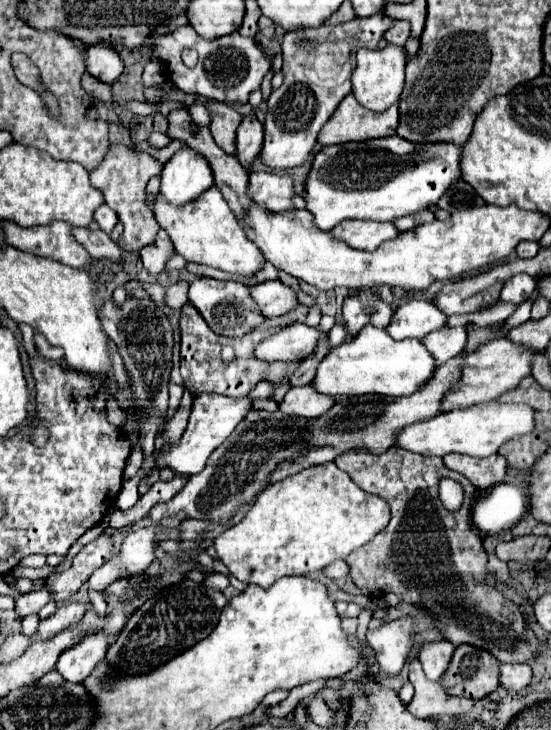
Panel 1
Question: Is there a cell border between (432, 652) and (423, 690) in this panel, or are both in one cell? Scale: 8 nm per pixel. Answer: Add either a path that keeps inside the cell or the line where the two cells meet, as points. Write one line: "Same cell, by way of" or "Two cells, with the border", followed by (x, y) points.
Two cells, with the border (417, 659), (420, 661), (420, 664), (422, 665), (424, 674), (431, 681), (441, 681)

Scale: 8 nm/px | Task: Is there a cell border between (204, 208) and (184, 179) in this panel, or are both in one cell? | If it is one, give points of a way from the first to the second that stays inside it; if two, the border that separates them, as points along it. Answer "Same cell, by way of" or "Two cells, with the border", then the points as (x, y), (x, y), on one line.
Two cells, with the border (159, 193), (173, 207), (184, 207), (186, 204), (199, 199), (201, 195), (204, 195), (204, 192), (213, 187)

